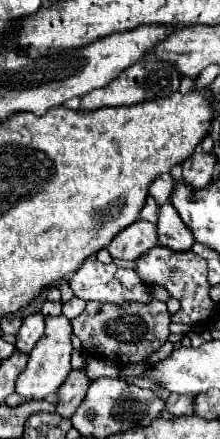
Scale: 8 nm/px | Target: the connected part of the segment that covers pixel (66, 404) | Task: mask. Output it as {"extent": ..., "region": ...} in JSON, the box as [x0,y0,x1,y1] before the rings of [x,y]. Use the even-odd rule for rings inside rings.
{"extent":[57,367,91,417],"region":[[[85,367],[73,369],[63,383],[63,387],[57,391],[59,393],[59,403],[57,403],[57,413],[63,417],[71,417],[79,403],[83,401],[83,395],[87,393],[87,387],[91,385],[91,379],[85,373]]]}

